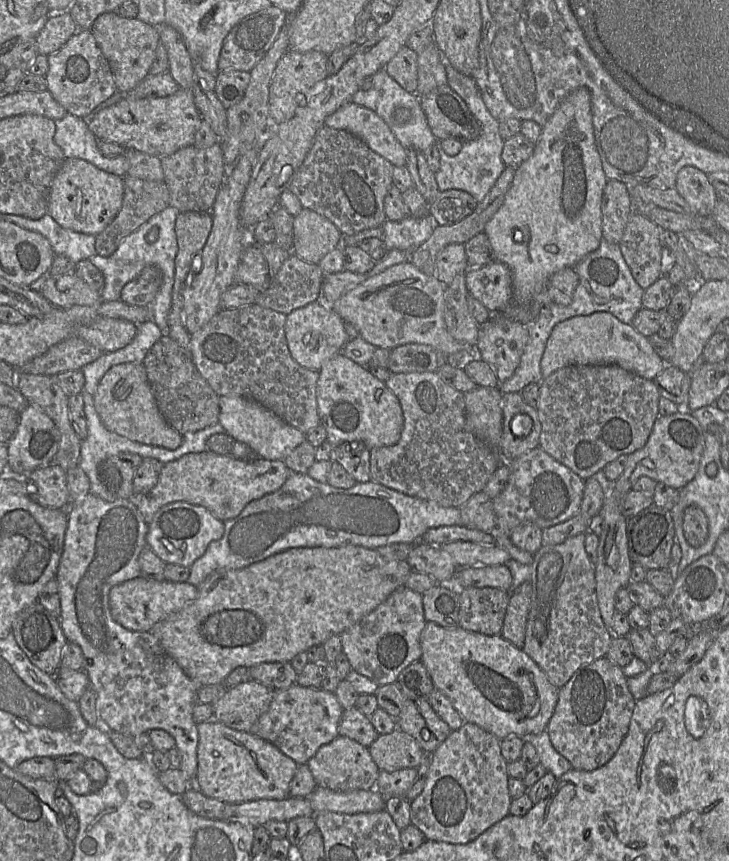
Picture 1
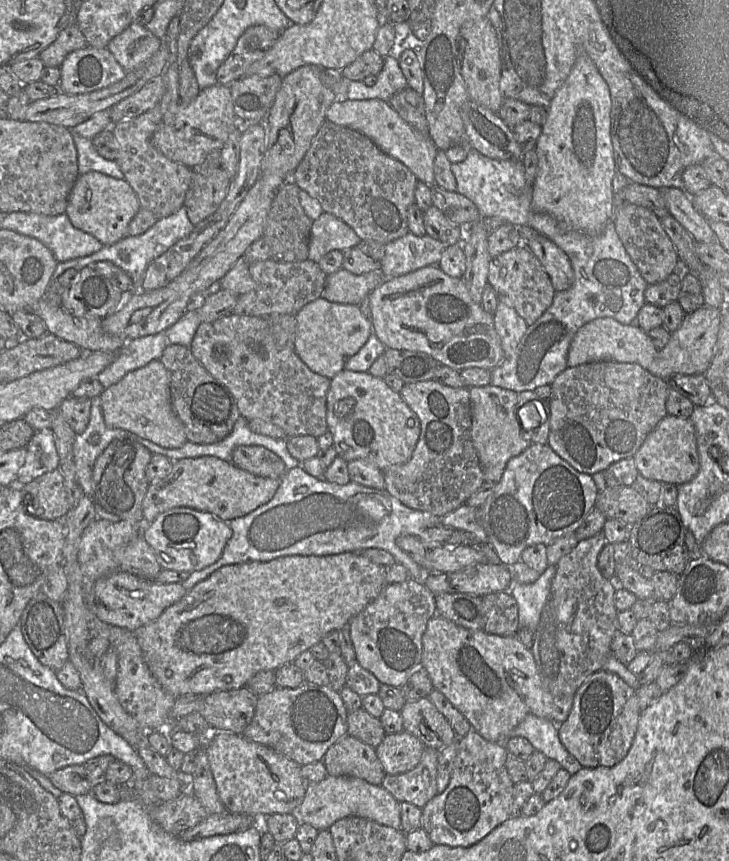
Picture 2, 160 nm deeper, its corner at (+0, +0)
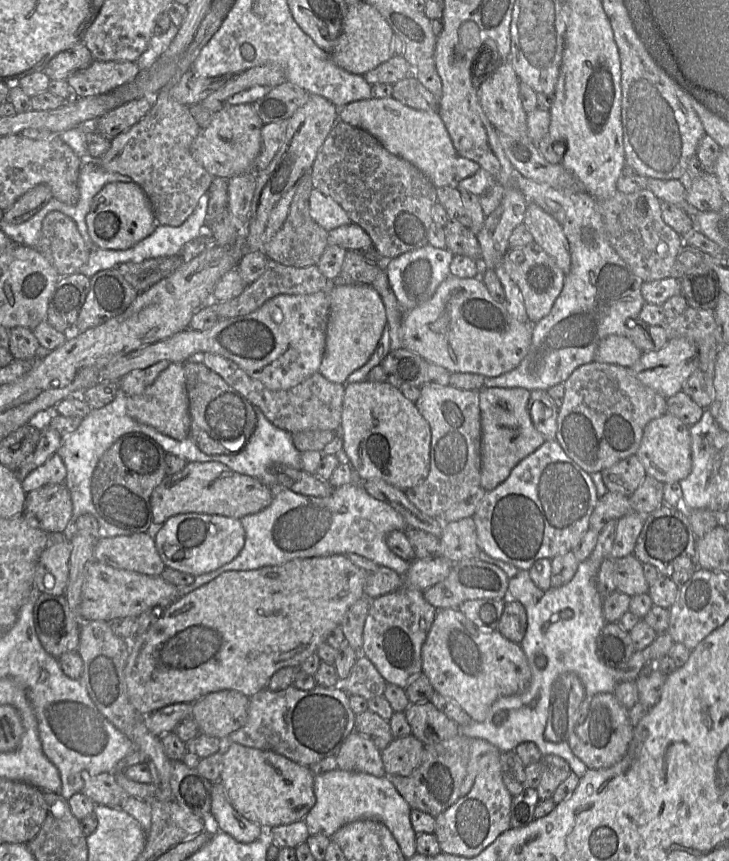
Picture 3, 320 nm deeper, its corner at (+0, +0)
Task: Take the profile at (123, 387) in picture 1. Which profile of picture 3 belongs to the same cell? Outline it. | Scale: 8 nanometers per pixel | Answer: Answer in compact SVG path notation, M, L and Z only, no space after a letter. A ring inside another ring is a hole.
M170 363L141 395L128 396L126 412L139 423L151 426L170 438L178 441L187 438L190 433L190 415L183 364Z

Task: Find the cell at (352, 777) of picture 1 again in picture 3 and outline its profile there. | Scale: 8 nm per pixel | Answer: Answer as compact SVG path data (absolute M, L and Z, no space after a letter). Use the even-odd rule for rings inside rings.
M357 732L348 736L336 755L336 761L337 769L367 773L375 777L386 776L381 751Z

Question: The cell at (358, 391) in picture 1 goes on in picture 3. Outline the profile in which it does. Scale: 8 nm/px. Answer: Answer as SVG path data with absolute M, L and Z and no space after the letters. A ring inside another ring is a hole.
M366 379L345 386L341 425L335 435L341 436L342 451L361 481L379 479L405 491L419 484L429 473L431 445L429 424L418 412L415 404L387 382L372 382Z

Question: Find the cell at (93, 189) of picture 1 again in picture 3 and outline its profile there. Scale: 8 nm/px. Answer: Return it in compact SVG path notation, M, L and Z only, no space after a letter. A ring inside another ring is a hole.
M108 183L94 197L86 216L92 241L101 249L126 250L153 233L158 226L153 207L136 183Z

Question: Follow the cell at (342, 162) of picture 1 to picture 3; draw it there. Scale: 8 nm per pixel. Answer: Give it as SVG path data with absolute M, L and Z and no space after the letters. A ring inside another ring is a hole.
M337 120L319 149L310 173L312 176L313 188L320 191L325 196L331 197L346 211L351 222L359 225L369 235L374 248L379 252L383 259L390 260L403 253L414 251L428 245L429 229L433 223L431 214L432 208L438 202L436 187L434 187L425 175L414 165L388 152L376 138L365 130Z

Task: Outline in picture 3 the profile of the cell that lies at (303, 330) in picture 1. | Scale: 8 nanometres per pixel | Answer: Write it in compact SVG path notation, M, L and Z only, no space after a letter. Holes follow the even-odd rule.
M346 284L335 286L329 292L330 309L326 328L325 352L318 373L326 380L344 384L348 376L361 368L375 351L386 326L386 311L379 293L368 284Z

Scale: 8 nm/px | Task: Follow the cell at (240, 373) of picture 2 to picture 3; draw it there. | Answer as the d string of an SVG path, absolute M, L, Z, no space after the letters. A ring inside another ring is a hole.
M204 353L199 356L206 367L238 391L253 407L258 407L275 427L290 434L315 430L339 431L344 384L332 383L319 373L315 373L293 388L274 391L266 388L260 381L251 378L236 363L223 356L212 353Z

